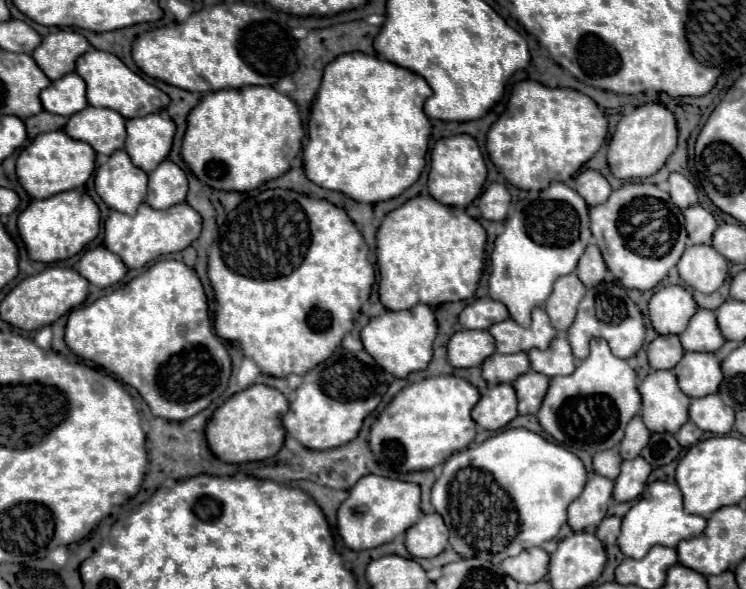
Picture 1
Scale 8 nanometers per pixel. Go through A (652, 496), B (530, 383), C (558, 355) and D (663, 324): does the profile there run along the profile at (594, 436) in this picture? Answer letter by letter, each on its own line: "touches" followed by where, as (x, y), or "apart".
A: apart
B: touches (544, 396)
C: touches (566, 374)
D: apart

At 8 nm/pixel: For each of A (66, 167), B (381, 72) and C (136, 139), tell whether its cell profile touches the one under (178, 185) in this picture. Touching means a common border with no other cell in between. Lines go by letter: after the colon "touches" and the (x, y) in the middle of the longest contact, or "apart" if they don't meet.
A: apart
B: apart
C: touches (158, 166)

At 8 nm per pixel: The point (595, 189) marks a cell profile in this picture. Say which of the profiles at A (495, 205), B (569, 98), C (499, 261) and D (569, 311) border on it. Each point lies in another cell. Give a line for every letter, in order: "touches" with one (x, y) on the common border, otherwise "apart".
A: apart
B: touches (574, 175)
C: touches (579, 194)
D: apart

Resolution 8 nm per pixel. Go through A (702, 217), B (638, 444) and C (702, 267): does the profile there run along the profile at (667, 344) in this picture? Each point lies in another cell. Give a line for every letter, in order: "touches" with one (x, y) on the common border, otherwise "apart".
A: apart
B: apart
C: apart

